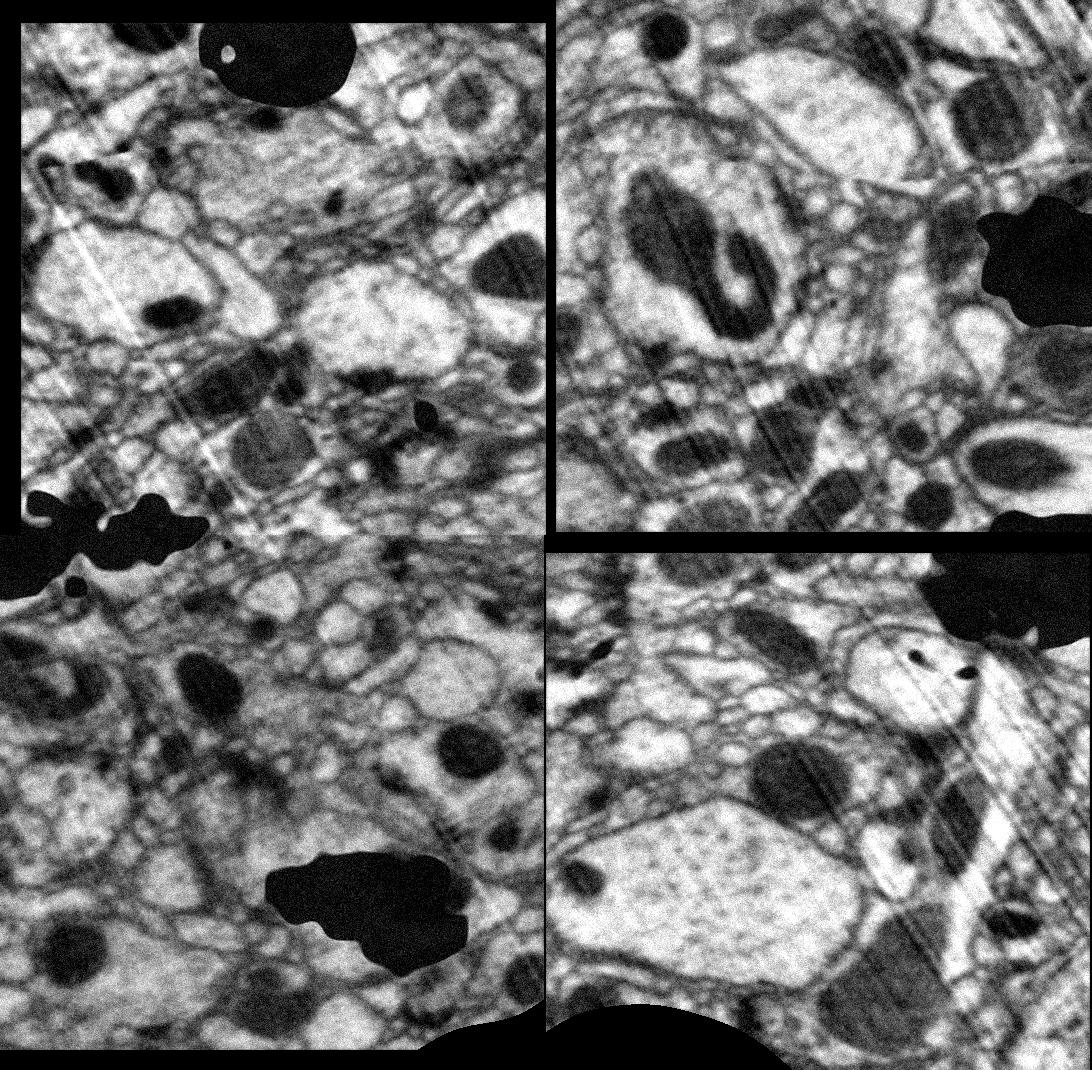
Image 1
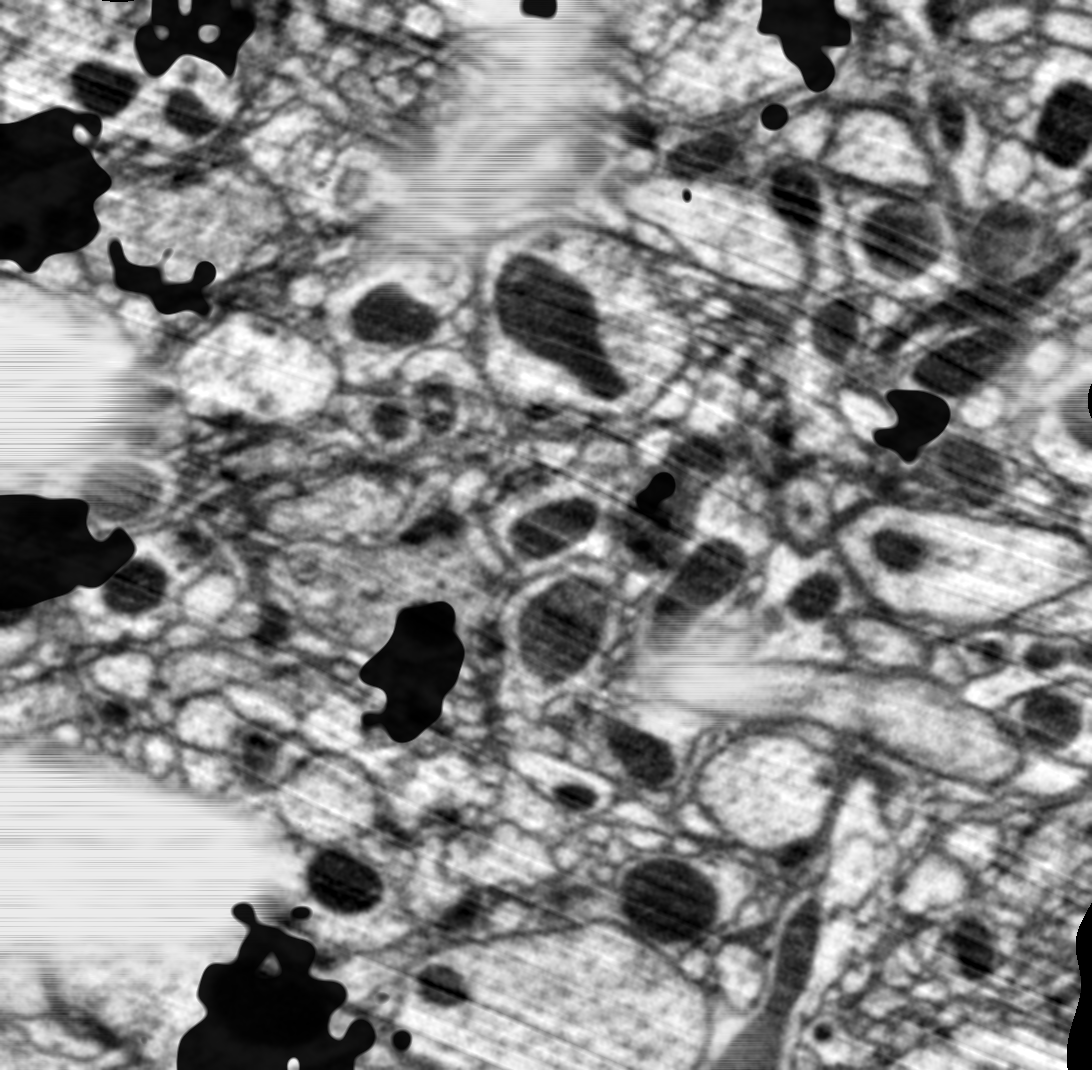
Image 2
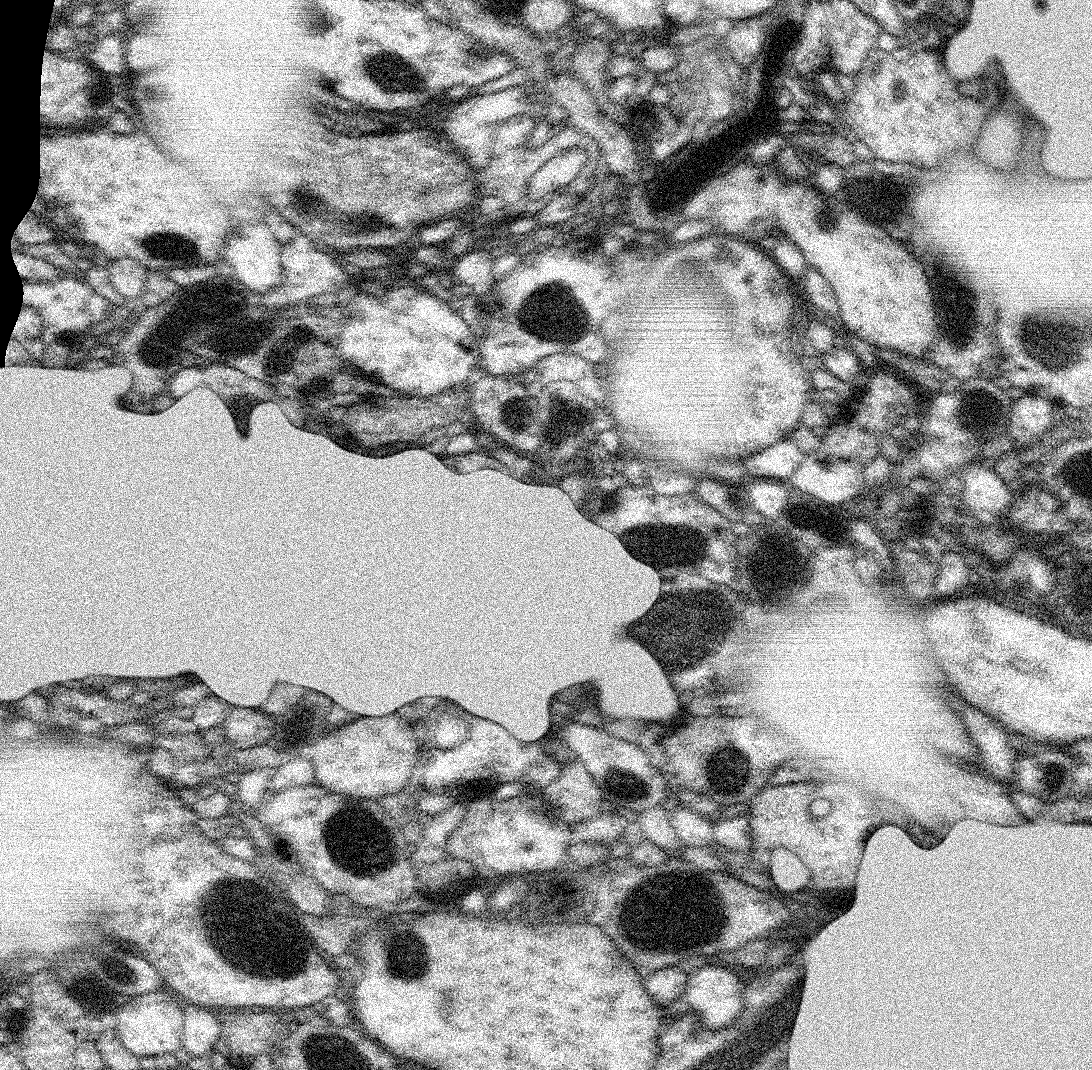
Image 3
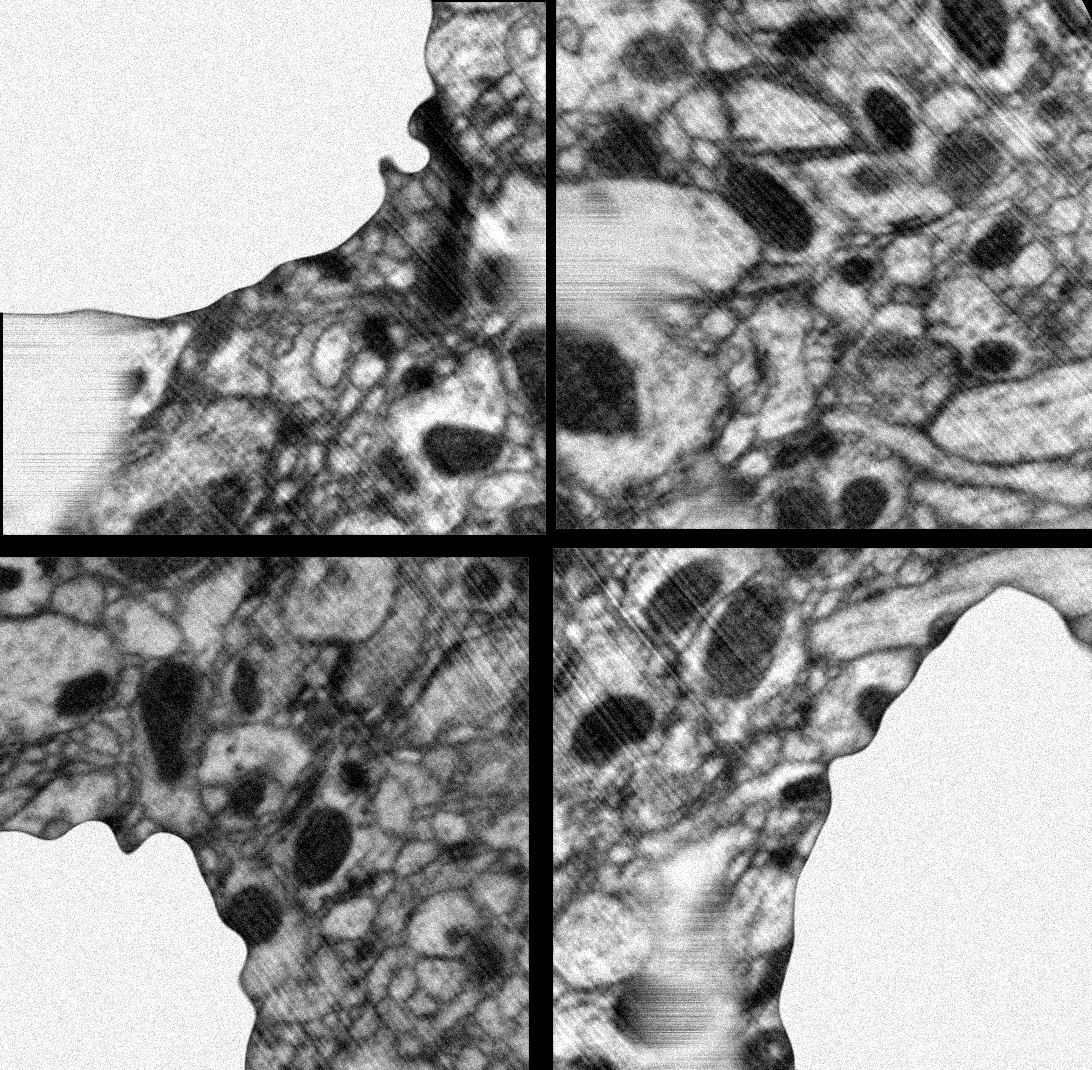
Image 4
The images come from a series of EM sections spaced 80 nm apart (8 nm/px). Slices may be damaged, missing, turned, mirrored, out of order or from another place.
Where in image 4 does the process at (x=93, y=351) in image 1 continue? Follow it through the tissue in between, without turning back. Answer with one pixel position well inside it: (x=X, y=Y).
(x=102, y=739)

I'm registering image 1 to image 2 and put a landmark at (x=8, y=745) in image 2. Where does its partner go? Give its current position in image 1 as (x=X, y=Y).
(x=167, y=662)

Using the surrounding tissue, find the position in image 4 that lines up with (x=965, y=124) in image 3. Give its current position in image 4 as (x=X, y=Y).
(x=650, y=21)

